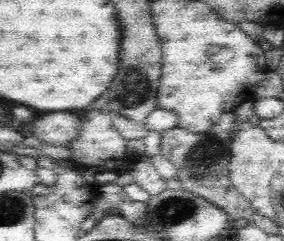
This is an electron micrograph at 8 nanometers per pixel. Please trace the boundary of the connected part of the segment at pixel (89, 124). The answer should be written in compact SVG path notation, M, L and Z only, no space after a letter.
M94 106L78 114L80 134L73 142L70 142L69 149L72 155L69 158L77 159L83 168L100 172L115 171L117 174L127 172L130 166L136 162L136 157L129 155L127 141L117 132L112 123L112 113L108 110L96 110Z

